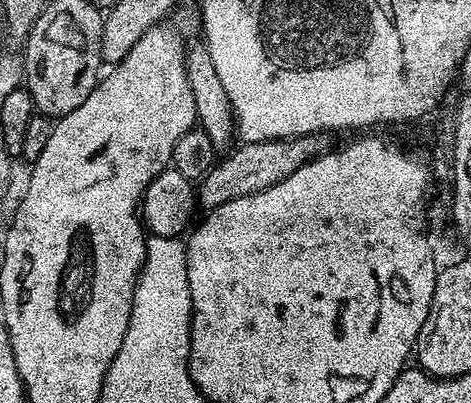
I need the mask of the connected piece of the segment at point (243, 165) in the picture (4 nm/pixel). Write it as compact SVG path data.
M319 134L297 135L294 139L271 139L265 143L244 143L239 145L240 147L233 146L231 148L232 155L226 156L225 159L223 156L204 174L203 179L199 180L199 206L211 209L218 205L226 205L226 201L230 201L234 197L253 195L259 191L270 189L278 181L290 177L290 173L294 173L294 169L298 169L303 163L309 163L316 158L321 150L320 139Z

